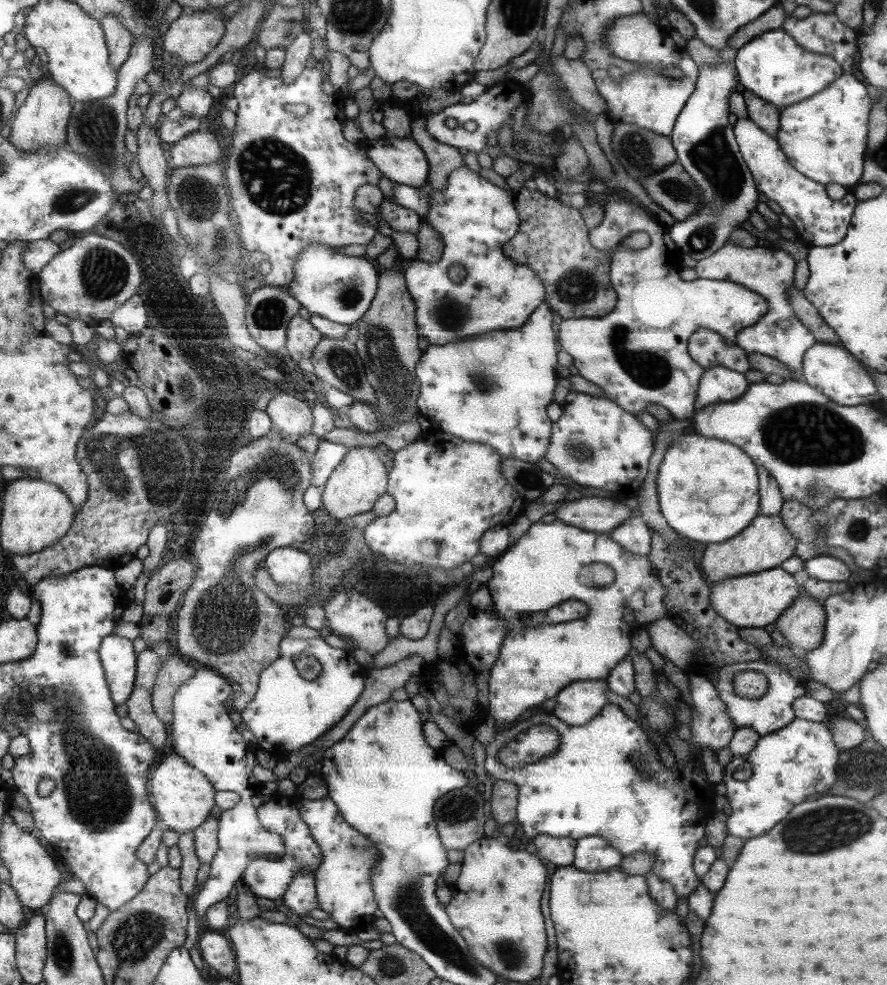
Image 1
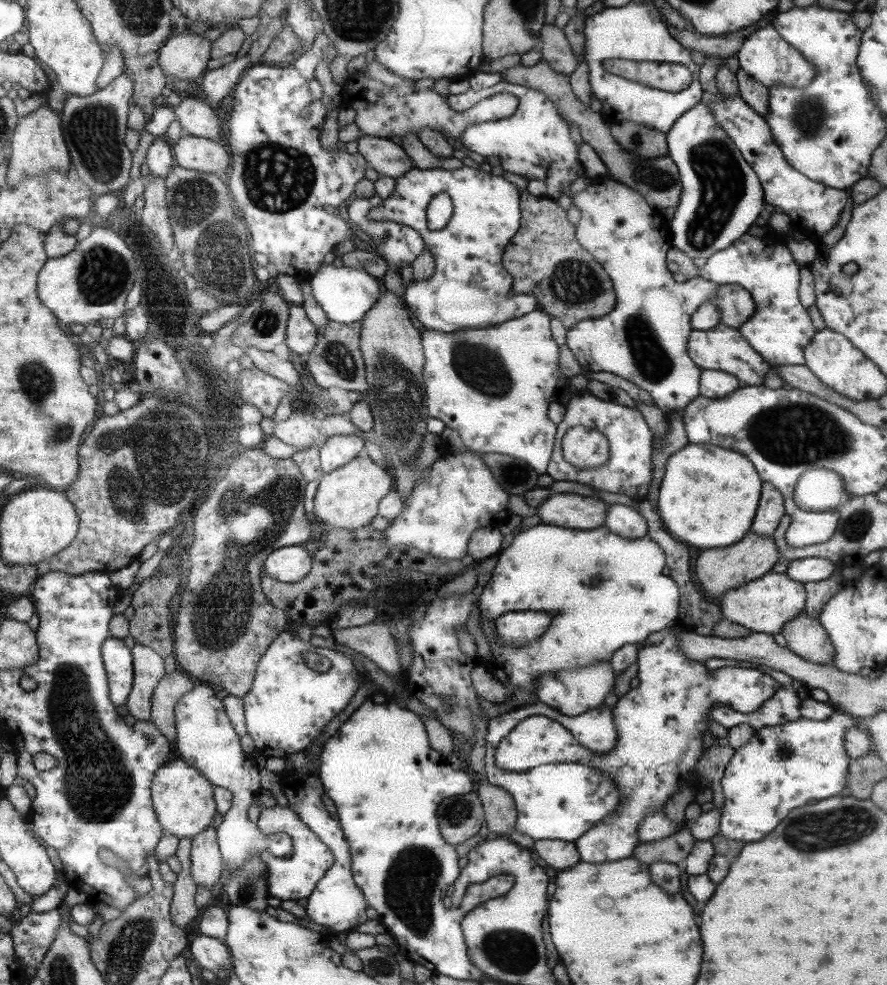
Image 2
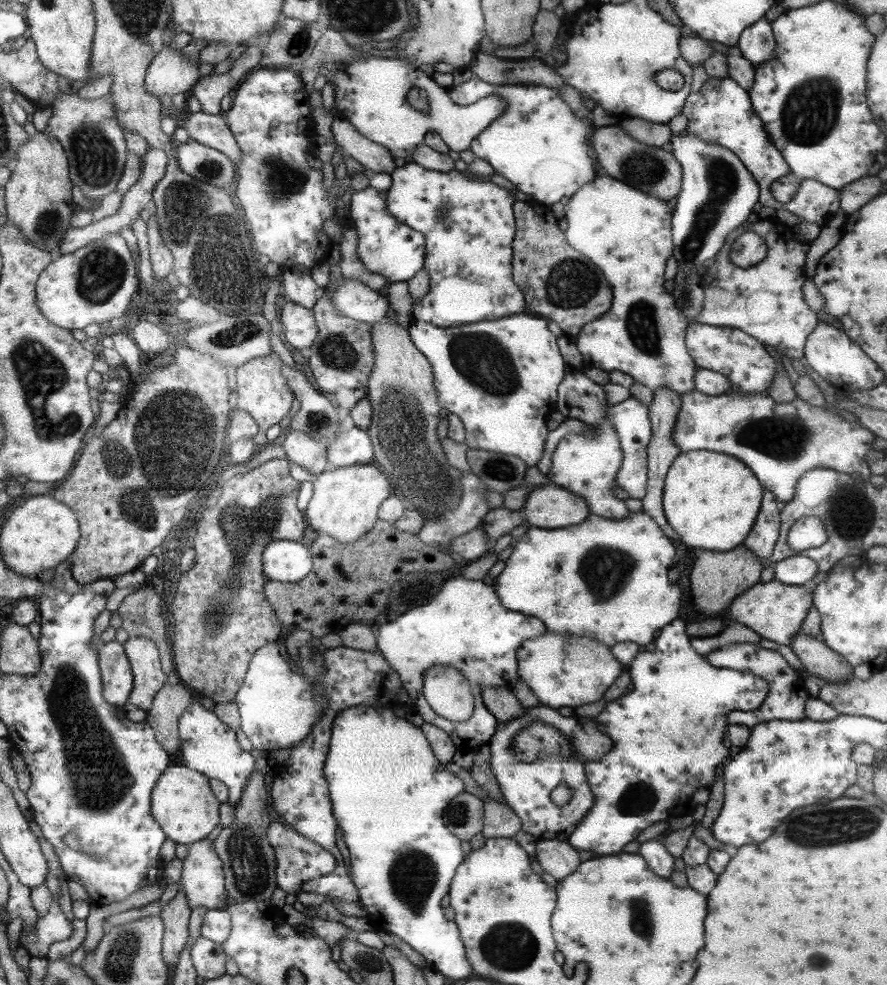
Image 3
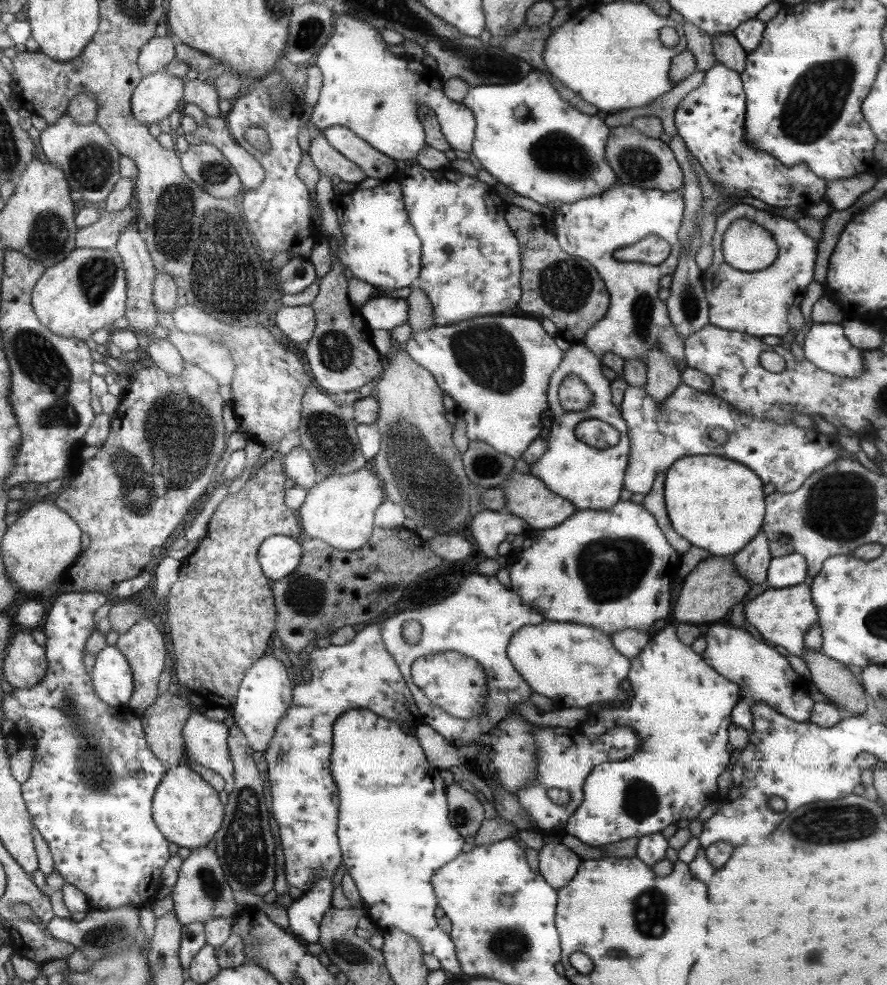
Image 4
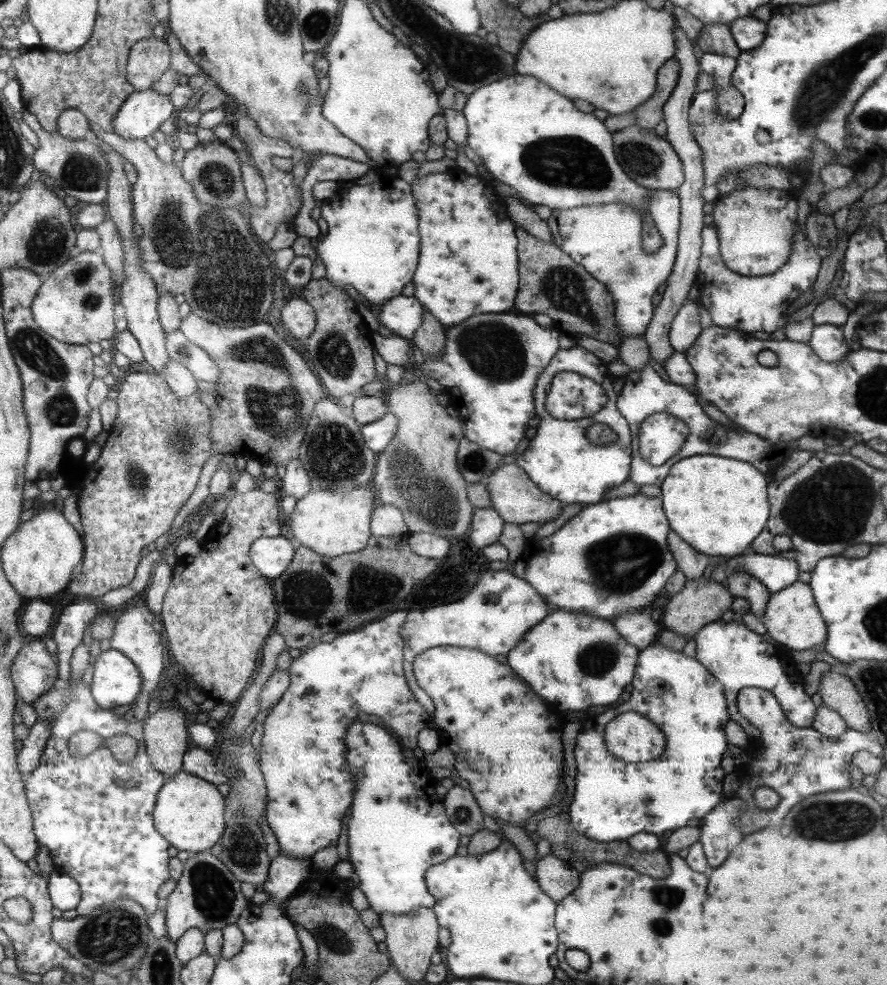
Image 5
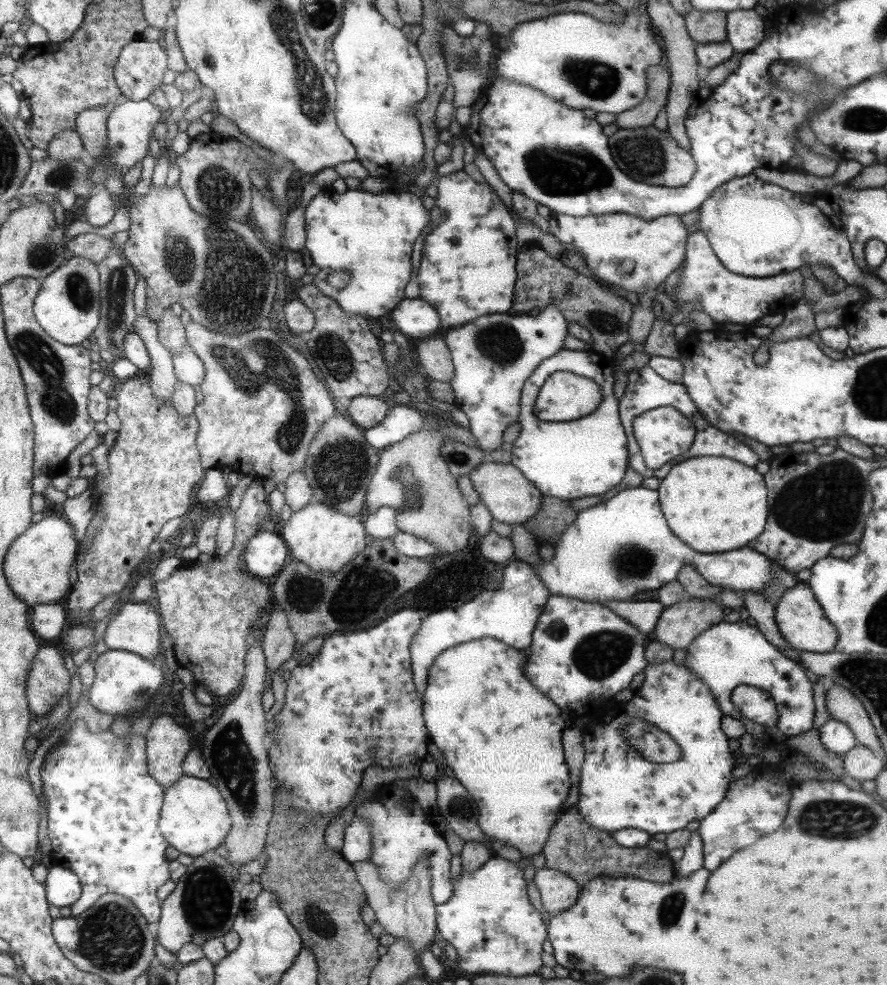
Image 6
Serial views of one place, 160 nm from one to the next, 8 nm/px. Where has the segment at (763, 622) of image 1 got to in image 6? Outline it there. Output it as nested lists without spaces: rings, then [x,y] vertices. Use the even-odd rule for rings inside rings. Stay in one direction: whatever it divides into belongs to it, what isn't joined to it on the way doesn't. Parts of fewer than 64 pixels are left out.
[[[798,582],[783,593],[775,605],[776,626],[791,649],[809,653],[829,653],[835,650],[839,635],[833,623],[824,614],[823,607],[816,601],[812,590],[803,582]]]

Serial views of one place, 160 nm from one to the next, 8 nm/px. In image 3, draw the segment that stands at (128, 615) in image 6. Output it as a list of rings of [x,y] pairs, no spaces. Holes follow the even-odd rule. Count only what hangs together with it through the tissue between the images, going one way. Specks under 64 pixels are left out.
[[[129,636],[124,646],[135,675],[129,703],[148,712],[152,709],[157,694],[167,684],[167,673],[161,670],[159,648],[151,638],[145,636]]]

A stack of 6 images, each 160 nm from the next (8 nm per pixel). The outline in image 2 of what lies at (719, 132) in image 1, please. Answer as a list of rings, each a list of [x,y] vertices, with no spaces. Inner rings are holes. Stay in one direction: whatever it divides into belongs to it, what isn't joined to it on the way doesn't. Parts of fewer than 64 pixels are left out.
[[[698,102],[687,113],[683,113],[667,132],[668,158],[675,164],[680,174],[683,188],[680,201],[675,207],[675,213],[670,220],[672,243],[677,250],[692,258],[709,258],[713,253],[731,246],[737,239],[748,232],[751,224],[761,212],[760,180],[748,164],[743,162],[740,151],[725,134],[723,127],[712,117],[707,103]]]

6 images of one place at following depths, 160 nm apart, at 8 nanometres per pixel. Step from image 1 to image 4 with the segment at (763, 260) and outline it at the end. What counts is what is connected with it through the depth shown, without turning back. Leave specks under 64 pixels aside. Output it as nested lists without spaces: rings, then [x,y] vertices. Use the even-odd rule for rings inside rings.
[[[742,203],[729,205],[727,208],[722,207],[716,217],[715,229],[711,237],[711,265],[701,272],[704,293],[708,301],[708,324],[725,330],[742,331],[760,339],[763,336],[781,337],[793,329],[797,333],[804,323],[800,304],[807,291],[807,285],[813,280],[813,262],[817,258],[816,242],[809,238],[794,220],[786,220]],[[737,218],[759,223],[776,239],[779,253],[776,261],[769,268],[753,273],[740,272],[724,261],[721,245],[723,234],[729,225],[737,221]]]

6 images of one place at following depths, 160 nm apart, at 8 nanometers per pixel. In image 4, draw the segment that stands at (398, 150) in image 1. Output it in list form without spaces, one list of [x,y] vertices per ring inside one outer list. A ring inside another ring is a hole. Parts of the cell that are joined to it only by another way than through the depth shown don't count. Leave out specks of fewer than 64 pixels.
[[[338,126],[323,130],[323,137],[338,154],[353,162],[366,178],[388,180],[395,171],[394,161],[381,154],[348,128]]]

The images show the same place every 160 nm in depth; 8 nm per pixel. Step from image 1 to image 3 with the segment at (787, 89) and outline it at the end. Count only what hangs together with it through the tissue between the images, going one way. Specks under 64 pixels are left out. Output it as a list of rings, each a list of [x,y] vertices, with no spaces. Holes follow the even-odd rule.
[[[760,19],[743,30],[736,42],[741,56],[746,58],[753,66],[760,62],[771,61],[775,50],[775,35],[772,34],[771,22]]]

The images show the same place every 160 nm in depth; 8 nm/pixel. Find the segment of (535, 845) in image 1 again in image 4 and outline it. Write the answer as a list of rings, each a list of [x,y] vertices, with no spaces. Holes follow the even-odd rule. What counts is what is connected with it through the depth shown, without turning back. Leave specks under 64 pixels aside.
[[[561,842],[544,843],[538,851],[538,873],[549,886],[559,890],[576,876],[581,861],[581,858]]]

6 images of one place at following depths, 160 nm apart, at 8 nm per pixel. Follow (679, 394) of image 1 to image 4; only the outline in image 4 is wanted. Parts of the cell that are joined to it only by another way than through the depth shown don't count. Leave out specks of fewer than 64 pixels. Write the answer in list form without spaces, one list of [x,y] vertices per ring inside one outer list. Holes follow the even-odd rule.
[[[617,184],[597,196],[583,198],[572,204],[563,203],[555,210],[555,214],[552,214],[551,228],[560,241],[561,249],[592,263],[597,275],[604,280],[604,286],[611,296],[605,316],[588,330],[584,340],[581,341],[597,358],[601,358],[604,352],[611,352],[623,362],[639,359],[645,364],[647,354],[655,345],[659,345],[660,349],[676,364],[681,363],[683,367],[687,367],[684,362],[683,338],[680,338],[675,327],[672,326],[672,321],[668,317],[667,304],[657,298],[659,279],[673,273],[681,253],[681,242],[677,234],[684,222],[684,204],[684,196],[681,196],[677,190],[669,192]],[[648,234],[657,235],[670,244],[670,253],[661,264],[651,266],[649,263],[623,262],[616,257],[618,249],[635,245],[637,239],[647,237]]]

